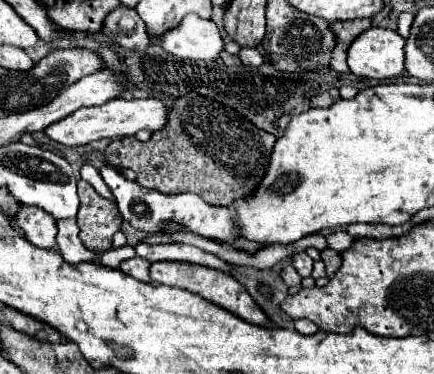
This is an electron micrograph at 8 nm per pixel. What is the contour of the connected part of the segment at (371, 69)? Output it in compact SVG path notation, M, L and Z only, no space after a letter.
M371 27L355 39L347 51L347 65L351 73L365 79L393 79L399 77L403 67L405 39L391 29Z

